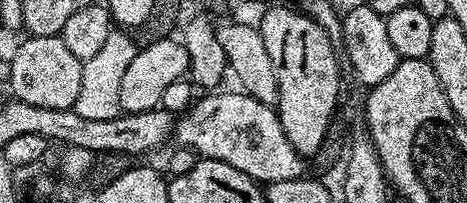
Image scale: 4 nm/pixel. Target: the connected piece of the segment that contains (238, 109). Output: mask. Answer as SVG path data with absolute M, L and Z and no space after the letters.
M210 92L177 119L172 131L177 145L188 146L203 158L232 164L259 184L303 177L303 155L292 148L278 119L277 109L245 92Z

